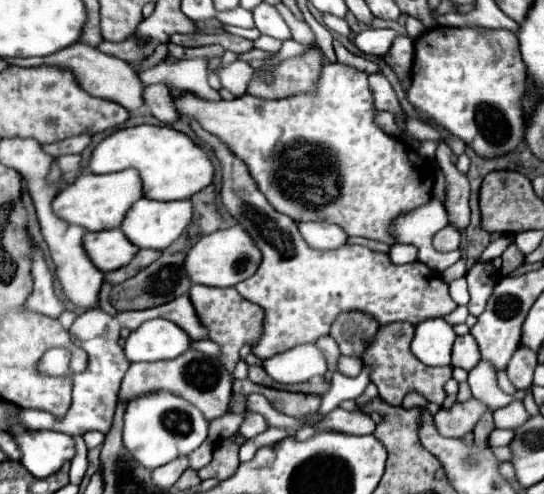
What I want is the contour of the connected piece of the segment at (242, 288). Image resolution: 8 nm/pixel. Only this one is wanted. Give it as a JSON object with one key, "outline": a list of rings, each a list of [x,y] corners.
{"outline":[[[186,118],[186,122],[192,126],[196,136],[212,148],[214,156],[220,162],[220,168],[222,168],[220,198],[222,198],[224,208],[230,212],[230,216],[240,226],[246,228],[246,232],[250,234],[250,238],[256,242],[256,246],[262,252],[262,262],[260,262],[256,274],[252,274],[248,280],[236,284],[236,290],[242,298],[262,306],[262,310],[264,310],[262,336],[252,348],[254,356],[270,358],[270,356],[280,354],[284,350],[290,350],[294,346],[316,342],[320,336],[326,336],[330,332],[330,324],[334,322],[336,314],[340,314],[344,310],[368,312],[368,314],[376,316],[376,320],[380,324],[402,322],[404,320],[404,322],[410,322],[414,326],[428,320],[428,318],[444,318],[446,314],[456,310],[456,304],[448,294],[448,284],[440,278],[438,272],[430,270],[422,262],[412,262],[412,264],[398,266],[398,264],[390,262],[388,254],[370,250],[366,246],[354,246],[354,244],[344,244],[336,250],[314,250],[314,248],[310,248],[304,242],[304,238],[300,236],[300,232],[296,228],[296,222],[292,218],[288,218],[286,214],[280,214],[278,210],[274,210],[274,206],[270,206],[270,202],[264,198],[264,194],[256,186],[254,178],[250,176],[248,166],[240,158],[236,158],[236,154],[218,136],[208,134],[198,124],[198,120]]]}

